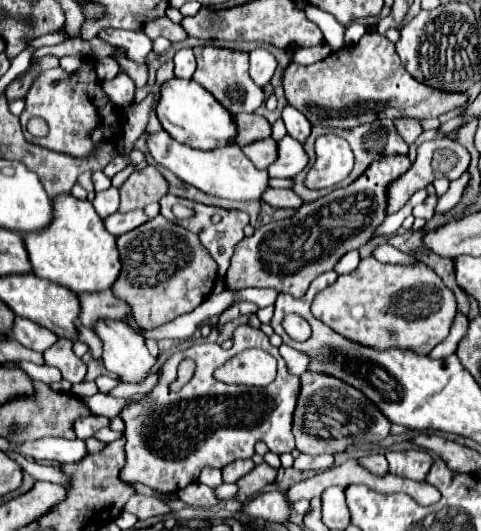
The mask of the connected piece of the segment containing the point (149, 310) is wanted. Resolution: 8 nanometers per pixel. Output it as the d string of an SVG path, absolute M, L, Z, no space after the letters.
M163 215L125 235L119 235L117 249L121 273L111 291L133 309L133 319L147 331L165 325L179 315L191 313L213 289L217 263L211 259L209 251L201 245L195 233L167 221Z

